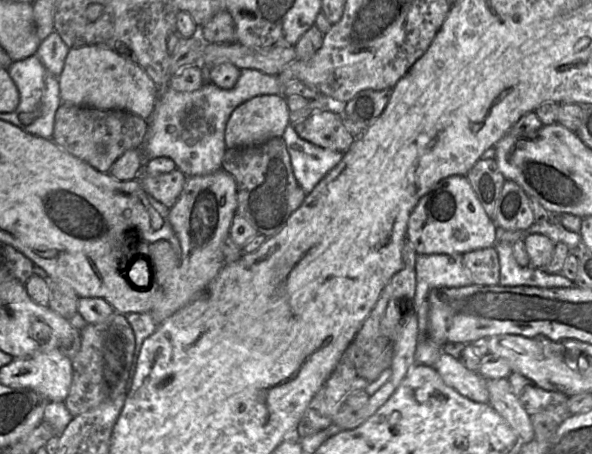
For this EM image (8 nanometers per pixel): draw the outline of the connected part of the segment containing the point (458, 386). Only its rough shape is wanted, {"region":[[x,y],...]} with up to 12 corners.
{"region":[[441,353],[434,368],[445,384],[489,403],[487,379]]}

